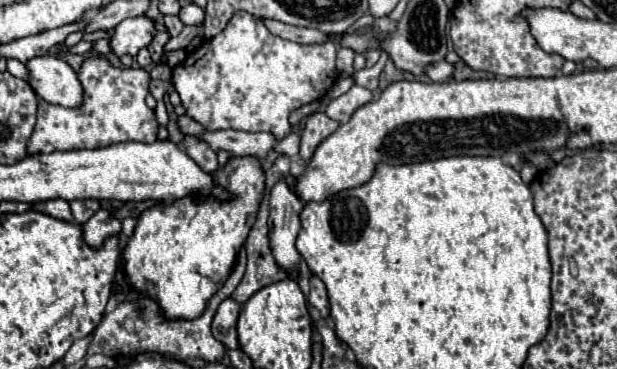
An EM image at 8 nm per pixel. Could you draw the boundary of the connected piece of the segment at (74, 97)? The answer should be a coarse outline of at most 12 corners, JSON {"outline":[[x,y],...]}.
{"outline":[[56,55],[30,59],[28,83],[54,105],[78,107],[82,85]]}

